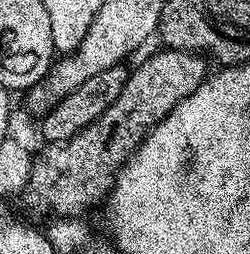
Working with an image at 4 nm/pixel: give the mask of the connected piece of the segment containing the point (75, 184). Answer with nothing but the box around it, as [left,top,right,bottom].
[23,48,211,218]

